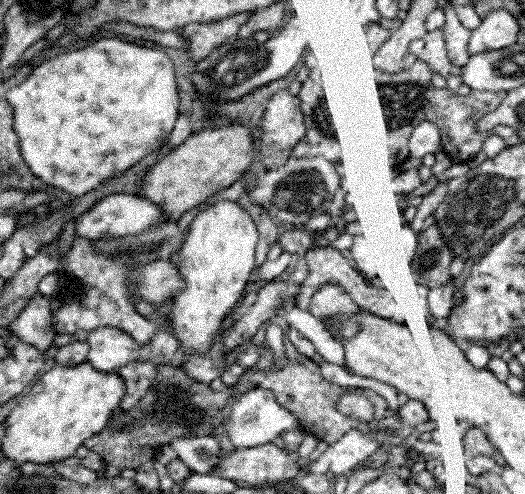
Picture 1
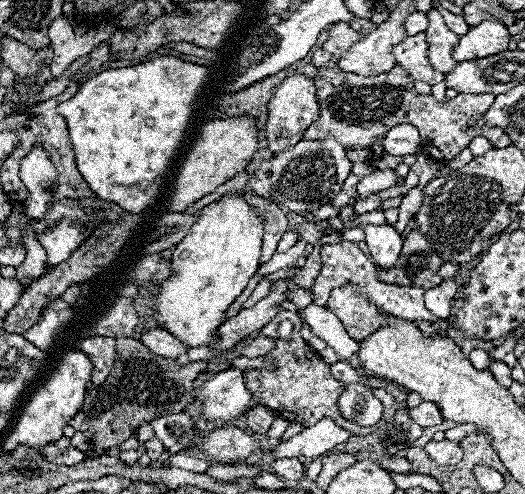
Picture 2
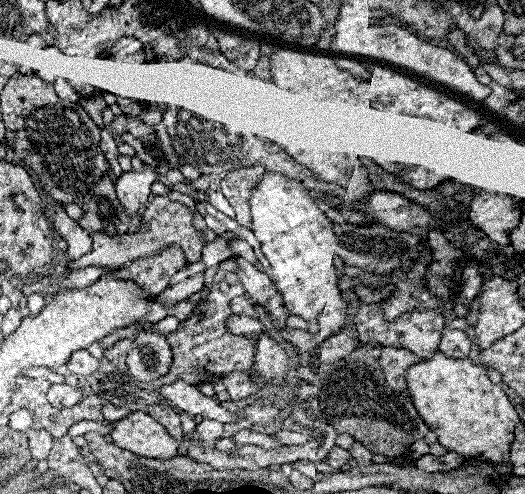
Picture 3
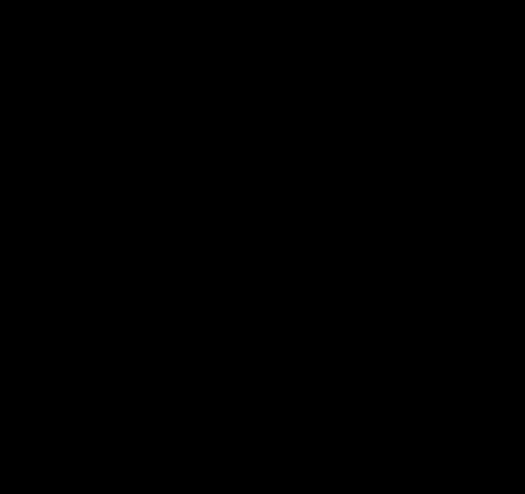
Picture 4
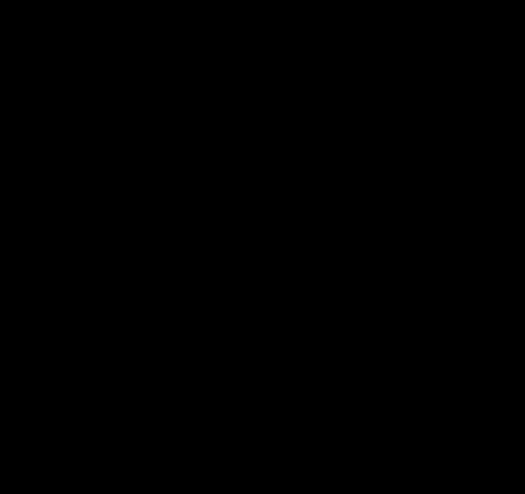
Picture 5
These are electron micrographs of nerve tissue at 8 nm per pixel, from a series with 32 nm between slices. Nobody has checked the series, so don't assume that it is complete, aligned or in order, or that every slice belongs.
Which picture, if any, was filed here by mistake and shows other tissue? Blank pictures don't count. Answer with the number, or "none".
none

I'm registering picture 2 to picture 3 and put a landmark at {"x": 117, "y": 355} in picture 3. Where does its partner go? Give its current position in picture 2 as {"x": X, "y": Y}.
{"x": 392, "y": 405}

